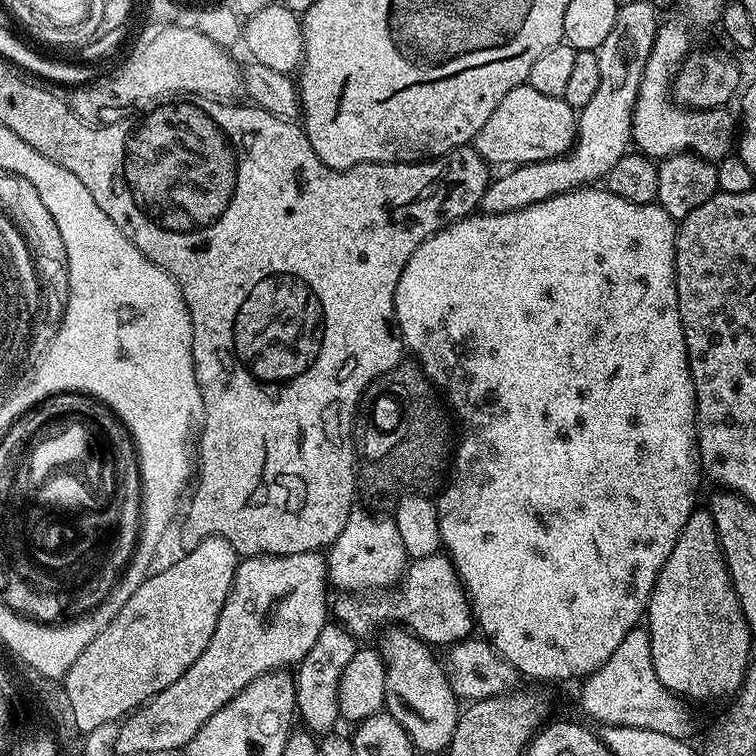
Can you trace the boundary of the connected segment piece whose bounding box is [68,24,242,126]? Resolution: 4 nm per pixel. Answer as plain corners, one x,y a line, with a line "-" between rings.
184,24
179,28
151,30
152,32
145,32
142,27
139,29
136,45
133,46
132,53
121,62
109,90
100,86
99,79
93,78
87,84
79,85
72,96
69,95
69,104
80,120
100,126
109,119
107,110
126,108
139,100
156,102
169,94
195,94
221,102
235,101
239,92
241,95
242,68
240,72
239,66
228,53
231,51
225,45
210,42
210,38
202,35
197,28

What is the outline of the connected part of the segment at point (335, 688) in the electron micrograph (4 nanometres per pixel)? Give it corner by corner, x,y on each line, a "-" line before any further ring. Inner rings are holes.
335,622
325,624
322,634
314,642
310,654
295,665
296,681
296,716
305,729
313,734
328,734
336,722
341,719
339,710
339,683
342,674
358,649
357,637
351,636
345,628

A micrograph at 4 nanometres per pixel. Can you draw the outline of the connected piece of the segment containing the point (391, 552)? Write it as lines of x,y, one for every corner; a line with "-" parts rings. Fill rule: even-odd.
353,507
346,518
346,526
342,526
342,534
327,549
328,579
333,589
344,594
368,594
373,590
386,590
399,581
405,567
406,557
402,538
398,538
398,526
394,522
386,522
378,517
377,513
367,507

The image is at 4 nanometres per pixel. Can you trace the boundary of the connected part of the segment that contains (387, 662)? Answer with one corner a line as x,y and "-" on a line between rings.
388,626
379,633
378,651
384,661
383,707
412,739
413,749
443,753
452,740
454,726
462,711
458,697
447,680
445,665
436,662
431,647
403,626

